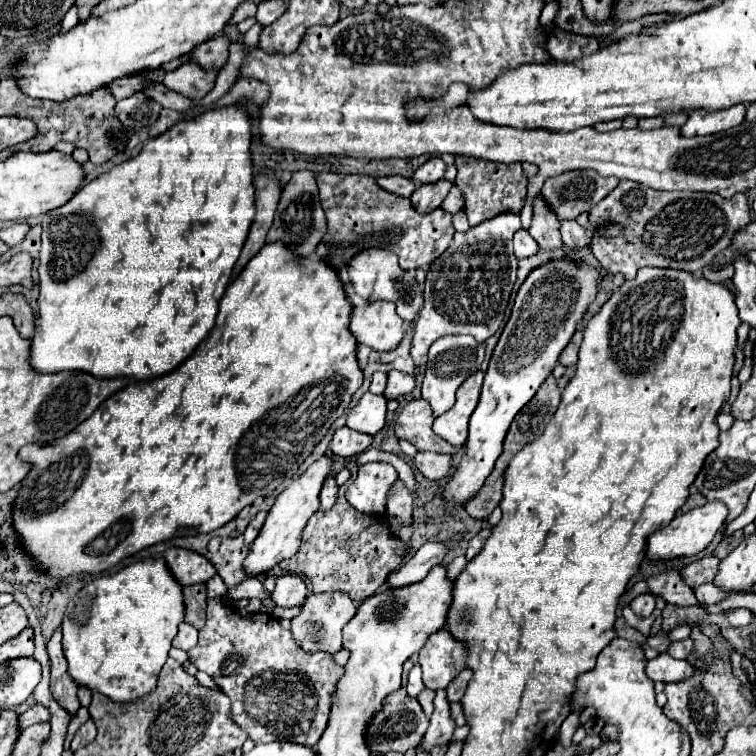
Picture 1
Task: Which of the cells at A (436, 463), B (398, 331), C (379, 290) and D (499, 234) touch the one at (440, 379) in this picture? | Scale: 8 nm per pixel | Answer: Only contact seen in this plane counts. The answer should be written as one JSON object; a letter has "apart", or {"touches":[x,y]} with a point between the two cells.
{"A":"apart","B":"apart","C":"apart","D":{"touches":[452,334]}}

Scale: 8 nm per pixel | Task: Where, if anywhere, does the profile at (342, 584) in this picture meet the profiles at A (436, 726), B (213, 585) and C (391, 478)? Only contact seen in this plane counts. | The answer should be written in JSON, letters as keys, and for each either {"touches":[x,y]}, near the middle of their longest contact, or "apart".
{"A":"apart","B":"apart","C":{"touches":[351,503]}}

